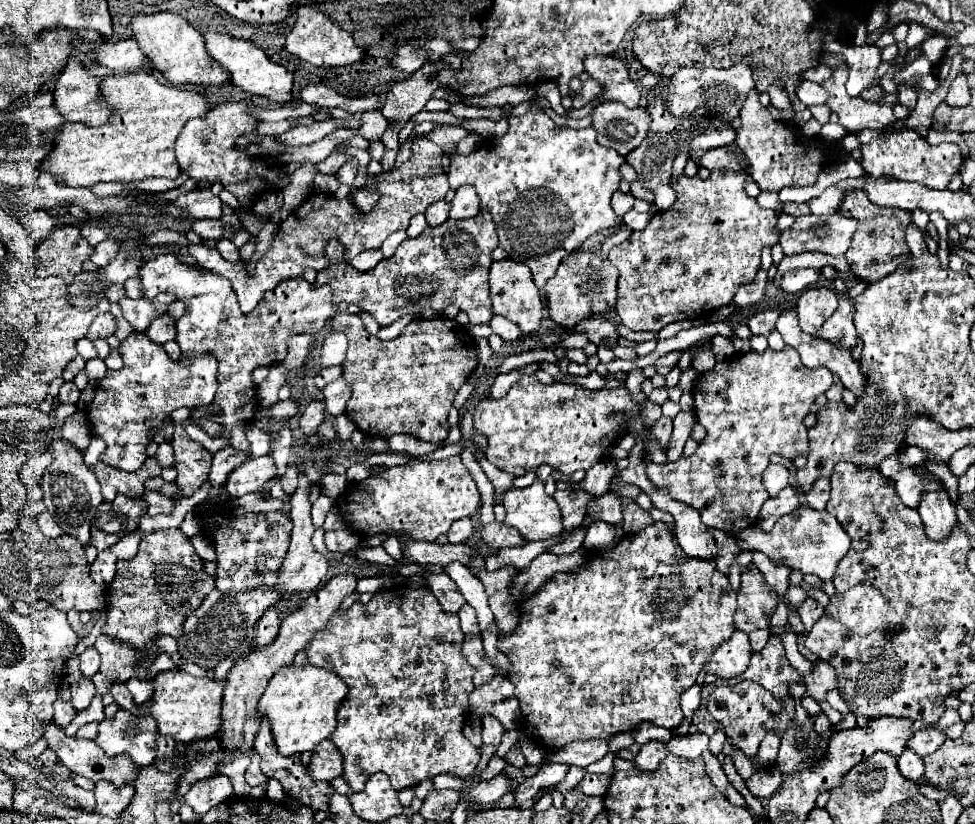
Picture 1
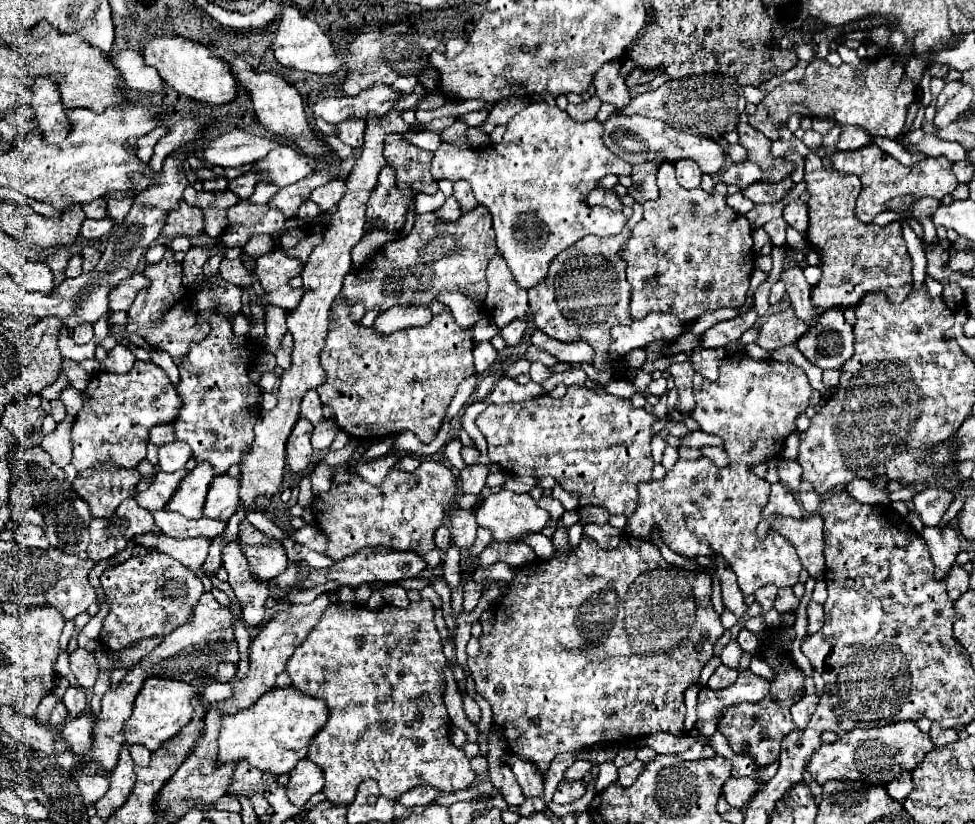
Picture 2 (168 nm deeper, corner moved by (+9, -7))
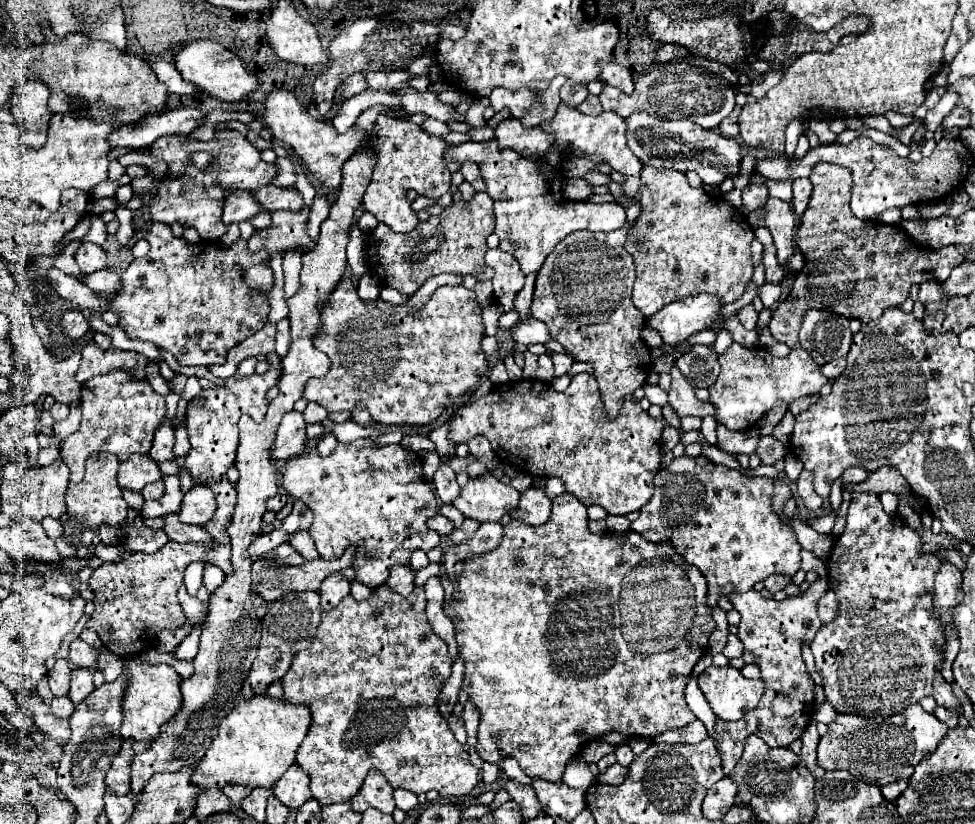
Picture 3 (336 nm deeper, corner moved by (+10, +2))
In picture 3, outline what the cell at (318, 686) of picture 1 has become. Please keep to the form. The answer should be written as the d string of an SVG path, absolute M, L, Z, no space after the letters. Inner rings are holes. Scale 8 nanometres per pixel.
M253 696L251 700L237 698L231 714L221 720L219 734L211 742L207 754L197 764L191 782L203 792L211 788L223 790L227 784L251 788L273 788L285 770L295 764L295 754L307 736L311 712L305 706L291 706L283 700Z

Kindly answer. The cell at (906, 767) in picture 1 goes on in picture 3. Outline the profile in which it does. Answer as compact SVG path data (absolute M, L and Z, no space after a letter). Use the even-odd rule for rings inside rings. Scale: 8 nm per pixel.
M897 780L897 782L891 782L891 784L887 784L887 786L883 786L881 788L881 794L883 794L883 798L885 800L891 800L891 802L895 802L897 798L899 798L899 794L907 788L907 780Z

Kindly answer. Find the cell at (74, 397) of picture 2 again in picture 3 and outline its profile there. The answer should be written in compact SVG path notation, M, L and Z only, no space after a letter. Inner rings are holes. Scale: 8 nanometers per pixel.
M75 402L69 404L69 410L71 410L69 418L61 420L61 422L57 422L57 426L53 426L53 434L57 438L61 438L61 440L71 436L79 428L79 422L81 422L81 408L79 408L79 404L75 404Z

